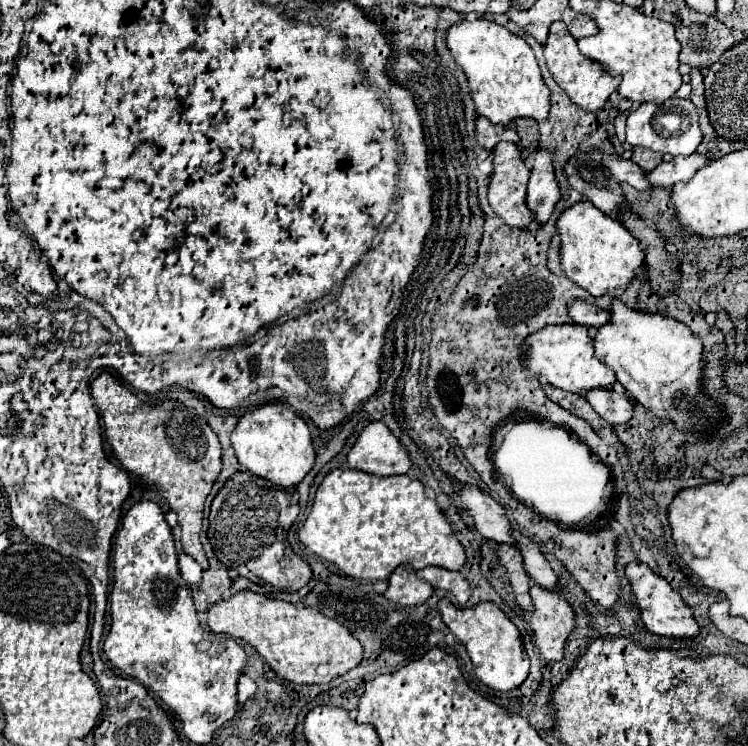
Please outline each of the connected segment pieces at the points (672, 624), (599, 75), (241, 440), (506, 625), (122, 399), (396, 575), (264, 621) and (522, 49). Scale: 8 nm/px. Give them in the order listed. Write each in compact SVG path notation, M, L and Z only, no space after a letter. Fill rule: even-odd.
M638 562L626 564L624 574L636 596L636 604L642 612L642 622L650 632L660 634L660 636L676 636L676 638L692 638L700 632L700 628L692 616L692 610L684 604L680 594L662 576L652 572L646 564L638 564Z
M554 22L550 26L550 34L548 34L548 42L544 46L544 56L546 56L546 66L550 70L550 74L554 76L554 80L558 82L558 86L568 94L568 98L578 104L584 110L598 110L606 104L608 96L618 88L620 84L620 76L610 76L604 72L604 68L600 68L600 64L596 64L594 60L588 60L586 56L580 54L576 40L572 38L572 34L566 30L564 22Z
M280 402L252 408L240 416L230 440L244 470L284 488L294 488L314 464L314 448L306 422L290 406Z
M442 598L438 602L438 610L440 610L442 622L464 644L474 664L474 674L486 686L494 690L512 690L526 680L530 662L522 648L520 632L494 602L480 602L478 606L472 606L472 608L458 608L448 598Z
M102 372L92 382L92 398L100 408L104 434L116 458L128 472L141 476L148 484L156 486L160 496L178 514L182 550L206 570L208 560L204 556L198 534L202 528L204 500L222 470L218 436L212 432L204 416L194 414L194 410L190 410L182 402L160 400L152 404L150 400L134 394L124 384L118 384L118 378L112 372Z
M398 566L388 580L384 596L400 606L416 606L432 596L432 586L426 580L418 580L412 566Z
M240 590L228 600L210 604L206 616L212 632L242 638L280 678L294 684L326 684L332 678L346 674L362 660L360 642L342 624L326 618L310 606L298 608L278 598L268 598L252 590Z
M464 18L462 22L446 30L446 46L456 66L462 68L472 92L476 112L480 114L476 118L476 142L480 146L492 150L494 144L502 140L516 142L518 134L512 128L504 126L514 118L528 116L534 120L544 120L550 108L548 100L550 90L546 88L534 52L524 38L508 32L504 26L498 26L486 18L476 18L476 20ZM482 116L488 118L490 122L484 120Z

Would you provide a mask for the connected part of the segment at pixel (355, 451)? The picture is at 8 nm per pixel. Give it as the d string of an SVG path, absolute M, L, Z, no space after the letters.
M370 422L356 438L346 458L348 466L376 476L406 474L410 458L384 422Z

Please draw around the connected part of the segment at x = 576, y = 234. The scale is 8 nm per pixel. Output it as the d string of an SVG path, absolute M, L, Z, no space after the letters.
M586 200L566 208L556 220L556 230L560 234L562 270L592 296L602 296L612 288L626 288L634 278L634 270L642 266L644 252L638 240L616 218L606 216Z

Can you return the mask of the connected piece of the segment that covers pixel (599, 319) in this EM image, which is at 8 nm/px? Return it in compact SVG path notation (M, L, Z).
M574 298L568 304L568 314L576 324L582 324L582 326L600 326L600 324L604 324L604 320L608 320L606 310L594 306L582 298Z

